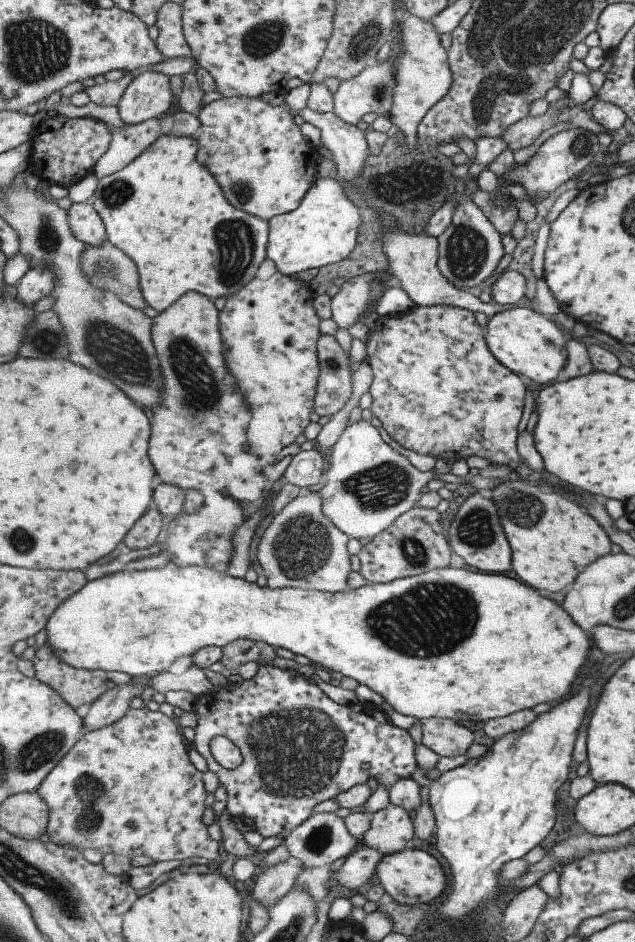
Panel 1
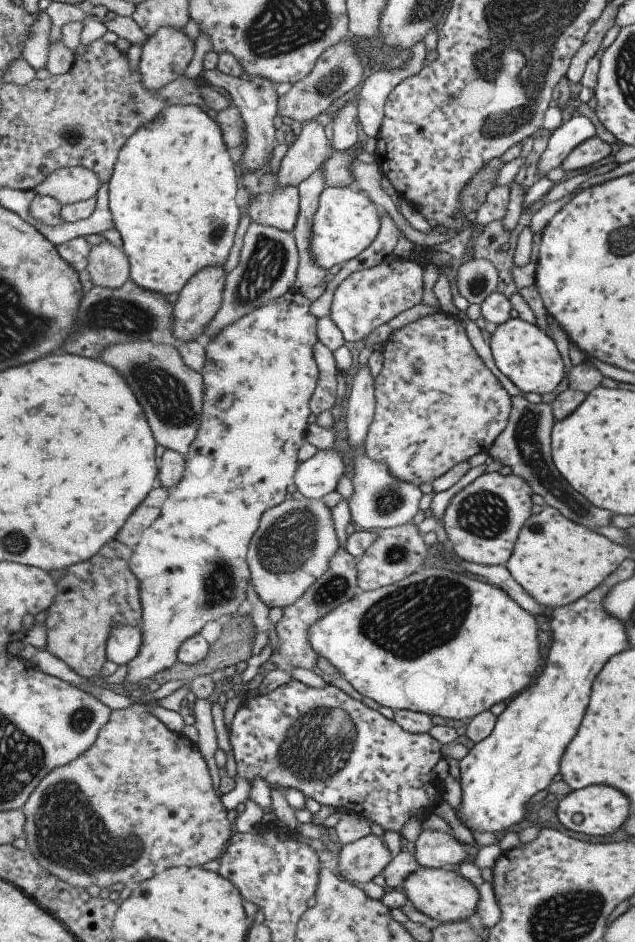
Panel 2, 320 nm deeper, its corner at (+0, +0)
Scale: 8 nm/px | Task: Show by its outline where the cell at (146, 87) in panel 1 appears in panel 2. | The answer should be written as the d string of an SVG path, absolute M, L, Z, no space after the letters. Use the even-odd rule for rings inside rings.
M157 27L142 44L137 70L149 90L157 90L183 75L194 53L194 42L181 29Z

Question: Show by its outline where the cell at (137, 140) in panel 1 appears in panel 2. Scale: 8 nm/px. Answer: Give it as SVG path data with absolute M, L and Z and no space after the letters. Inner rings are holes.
M75 165L51 173L34 191L37 195L49 195L63 205L70 205L97 195L101 183L101 179L91 169Z

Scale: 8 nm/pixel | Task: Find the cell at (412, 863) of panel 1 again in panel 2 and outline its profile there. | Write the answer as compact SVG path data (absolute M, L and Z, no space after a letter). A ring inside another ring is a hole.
M419 867L403 881L402 888L409 902L420 913L429 918L435 918L441 924L465 921L471 914L477 912L478 890L455 870Z

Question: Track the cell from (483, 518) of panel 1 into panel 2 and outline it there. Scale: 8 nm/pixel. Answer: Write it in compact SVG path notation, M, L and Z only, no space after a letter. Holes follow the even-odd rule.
M498 471L484 472L456 492L444 510L442 515L442 526L449 539L455 557L464 561L474 562L483 566L501 566L513 552L513 547L520 531L521 525L527 520L529 508L531 508L532 490L524 480L516 474L500 474Z

